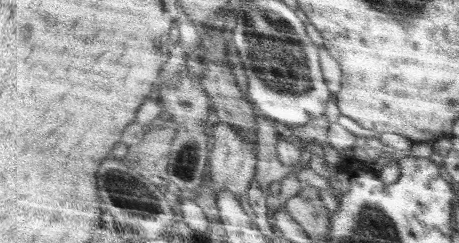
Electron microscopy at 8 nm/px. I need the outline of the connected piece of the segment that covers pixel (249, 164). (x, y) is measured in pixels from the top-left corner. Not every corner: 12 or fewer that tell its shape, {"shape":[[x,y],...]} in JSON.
{"shape":[[226,121],[215,128],[214,196],[254,184],[257,146]]}

